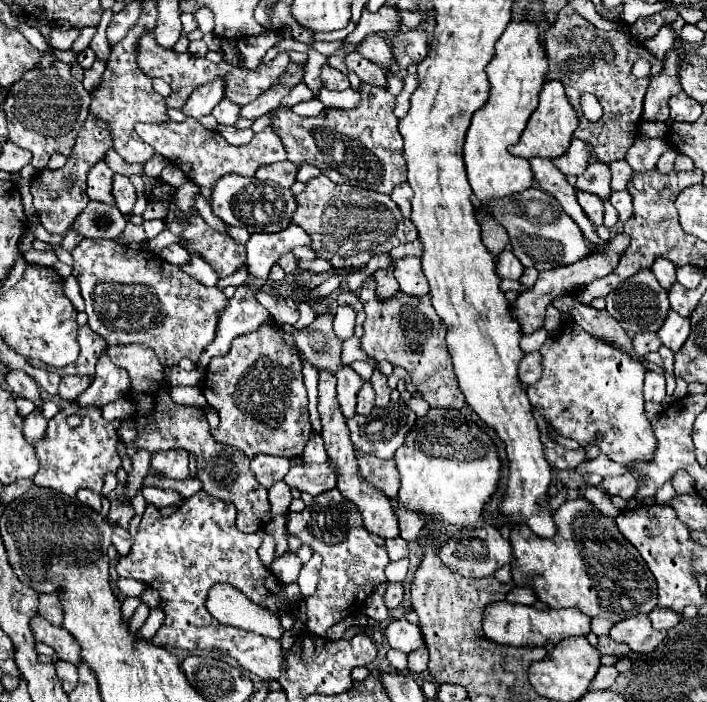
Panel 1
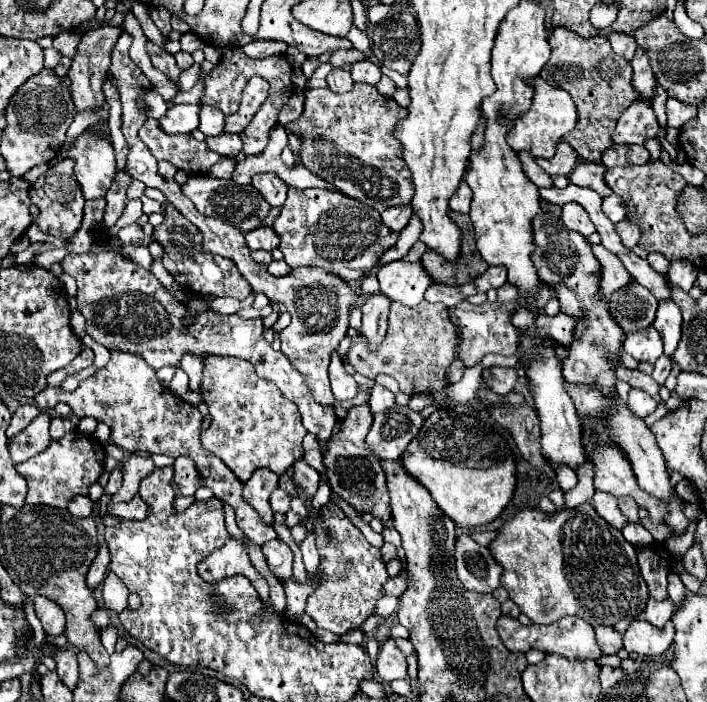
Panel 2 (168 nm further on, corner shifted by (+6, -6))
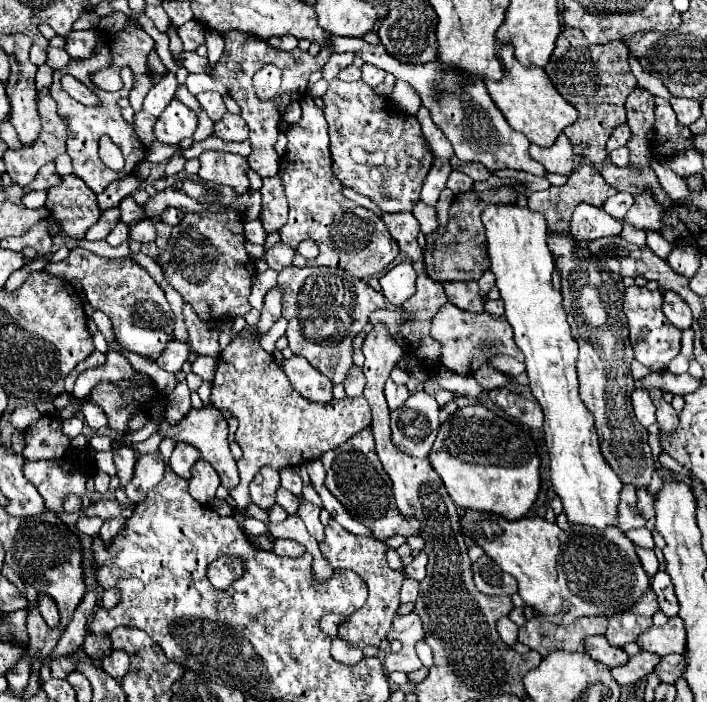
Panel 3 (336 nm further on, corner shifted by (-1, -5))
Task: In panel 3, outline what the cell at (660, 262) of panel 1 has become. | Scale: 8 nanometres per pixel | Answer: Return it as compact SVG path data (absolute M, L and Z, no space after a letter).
M648 231L648 233L646 233L646 243L648 243L648 247L650 247L660 259L668 259L668 255L670 255L670 251L672 251L672 245L668 245L666 239L664 239L660 233Z

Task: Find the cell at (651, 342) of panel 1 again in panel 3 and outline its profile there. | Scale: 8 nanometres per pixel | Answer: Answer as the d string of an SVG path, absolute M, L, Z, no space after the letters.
M628 287L624 295L624 313L628 317L628 329L630 329L630 343L634 349L634 357L646 365L650 371L662 371L668 367L668 363L680 353L680 339L682 331L672 327L668 319L662 313L662 293L660 291L648 291L646 287Z

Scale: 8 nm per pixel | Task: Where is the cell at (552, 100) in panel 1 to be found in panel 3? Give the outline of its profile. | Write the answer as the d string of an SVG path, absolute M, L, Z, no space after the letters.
M504 47L500 51L500 57L504 61L504 79L502 81L490 81L486 79L488 93L496 107L502 111L506 121L514 131L520 131L528 137L530 143L538 147L552 147L556 137L572 123L578 121L578 111L572 107L552 85L546 71L542 67L524 67L516 61L512 55L512 47Z

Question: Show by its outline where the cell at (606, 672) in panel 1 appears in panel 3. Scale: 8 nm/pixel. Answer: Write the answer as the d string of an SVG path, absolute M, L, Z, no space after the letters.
M638 653L634 657L628 659L626 665L620 665L620 667L614 667L612 669L612 677L616 679L616 683L620 685L628 685L628 683L636 683L640 681L642 677L650 675L656 667L656 663L660 661L658 655L652 655L652 653Z

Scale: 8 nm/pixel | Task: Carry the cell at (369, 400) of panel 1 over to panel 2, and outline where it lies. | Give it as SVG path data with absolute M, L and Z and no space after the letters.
M367 404L353 406L347 412L339 432L327 444L323 454L323 466L327 472L327 484L331 492L347 500L347 504L353 506L359 514L369 512L373 518L381 520L381 524L387 524L391 512L389 512L389 492L385 484L385 472L381 468L381 460L377 460L377 456L369 452L369 446L365 444L365 436L371 424L373 424L373 416L369 412L369 406Z

